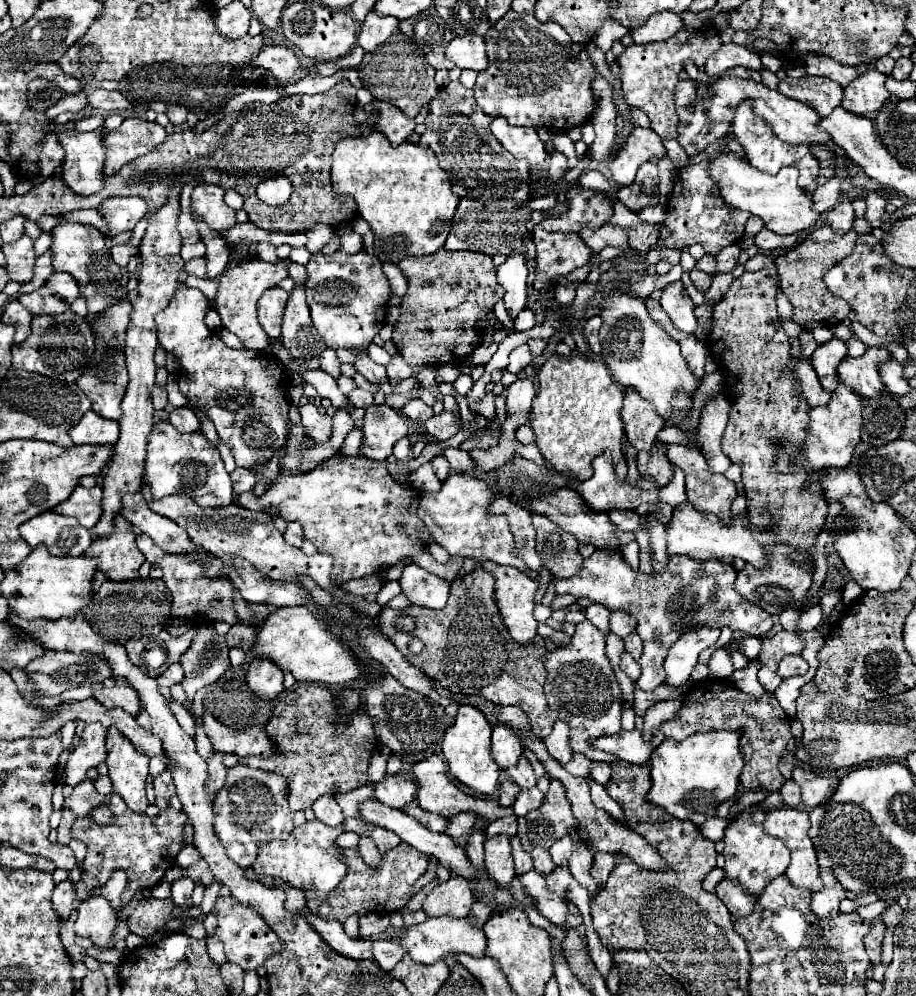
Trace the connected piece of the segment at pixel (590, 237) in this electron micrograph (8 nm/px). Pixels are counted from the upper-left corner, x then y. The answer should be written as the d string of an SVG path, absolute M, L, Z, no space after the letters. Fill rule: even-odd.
M605 223L597 229L591 229L587 225L583 225L579 229L579 235L583 237L583 241L593 249L593 251L601 251L607 245L615 245L615 247L627 247L627 231L619 229L617 225Z

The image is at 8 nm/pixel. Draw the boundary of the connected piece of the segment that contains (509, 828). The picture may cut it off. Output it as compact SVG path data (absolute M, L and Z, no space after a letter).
M509 815L509 817L503 817L499 821L493 821L487 829L485 829L485 837L491 839L491 837L497 837L497 835L507 835L507 837L513 837L517 833L517 817L515 815Z

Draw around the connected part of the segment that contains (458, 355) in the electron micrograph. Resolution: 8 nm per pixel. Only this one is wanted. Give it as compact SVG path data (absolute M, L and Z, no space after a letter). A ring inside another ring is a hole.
M439 249L435 255L407 257L397 267L409 281L401 315L393 331L393 343L403 359L411 367L421 363L467 363L467 355L479 345L479 333L483 331L477 327L477 321L487 317L487 329L499 325L493 315L493 305L501 299L499 289L503 287L497 283L491 257L473 251Z

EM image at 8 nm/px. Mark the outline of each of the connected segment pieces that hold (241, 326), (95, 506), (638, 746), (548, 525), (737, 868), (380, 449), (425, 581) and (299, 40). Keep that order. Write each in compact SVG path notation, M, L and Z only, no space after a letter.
M251 259L247 263L241 263L241 265L229 269L225 275L221 275L219 291L217 291L217 313L221 315L223 327L229 329L231 333L235 333L245 343L247 349L261 351L261 349L269 347L267 333L263 333L261 325L257 323L255 305L257 305L257 299L263 295L265 289L275 287L285 277L289 277L285 261L279 261L277 265L271 265L271 263L265 263L261 259Z
M81 485L75 487L75 491L69 495L69 499L65 499L63 503L59 503L53 511L59 515L67 515L67 517L75 517L83 527L93 529L103 513L101 507L103 501L103 489L101 487L91 487L85 489Z
M639 729L633 731L619 731L615 735L607 735L607 737L599 737L595 741L591 741L595 747L613 753L615 757L619 757L621 761L633 763L633 765L643 765L649 761L651 753L653 753L653 745L651 741L643 739L643 733Z
M533 515L533 527L537 531L537 553L543 565L557 579L569 579L577 575L583 565L583 557L577 551L579 541L541 515Z
M747 809L743 811L737 821L731 821L725 829L725 877L737 881L745 889L749 889L753 895L759 895L769 881L783 875L789 865L789 847L771 835L763 831L765 811L761 809Z
M387 405L367 407L363 419L363 441L357 453L359 457L383 461L391 455L393 445L407 435L407 425L399 413Z
M407 565L399 579L403 595L407 595L413 605L443 609L449 597L449 583L417 565Z
M311 1L291 3L289 7L285 7L281 15L281 29L287 41L299 47L301 53L313 61L333 61L333 59L343 57L345 53L349 53L349 49L353 47L357 39L357 23L351 19L349 13L327 9Z

